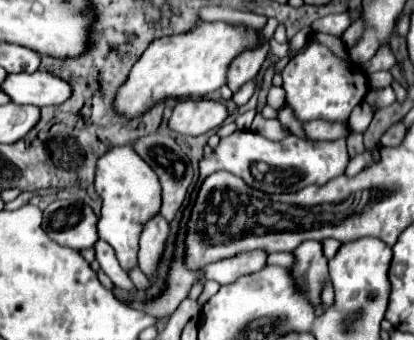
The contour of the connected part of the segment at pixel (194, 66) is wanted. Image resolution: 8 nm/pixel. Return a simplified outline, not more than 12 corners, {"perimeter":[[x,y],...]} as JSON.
{"perimeter":[[200,22],[150,44],[118,90],[128,118],[166,96],[202,98],[226,84],[264,28]]}

